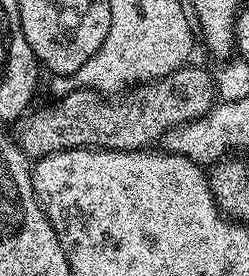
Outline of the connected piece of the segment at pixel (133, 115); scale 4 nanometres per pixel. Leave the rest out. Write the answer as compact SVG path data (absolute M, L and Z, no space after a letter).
M187 65L179 71L173 71L162 79L154 79L150 83L140 83L137 87L131 87L129 91L113 99L103 97L96 91L70 91L61 96L55 107L46 112L35 110L25 116L22 128L16 131L16 142L25 153L26 158L37 161L55 155L61 151L80 151L93 149L96 151L141 151L155 146L154 143L161 140L174 127L182 127L197 119L202 119L216 105L216 92L214 76L210 71L206 72L202 67Z

